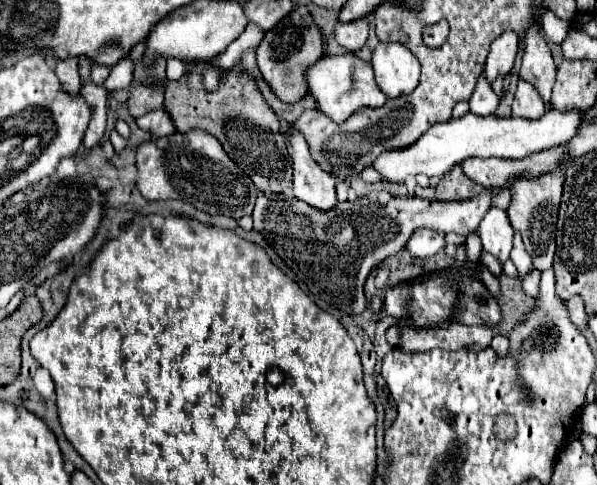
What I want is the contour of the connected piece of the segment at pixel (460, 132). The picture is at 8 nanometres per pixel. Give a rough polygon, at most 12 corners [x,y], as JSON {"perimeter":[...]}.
{"perimeter":[[578,111],[468,113],[372,167],[392,183],[468,157],[524,159],[576,135]]}

